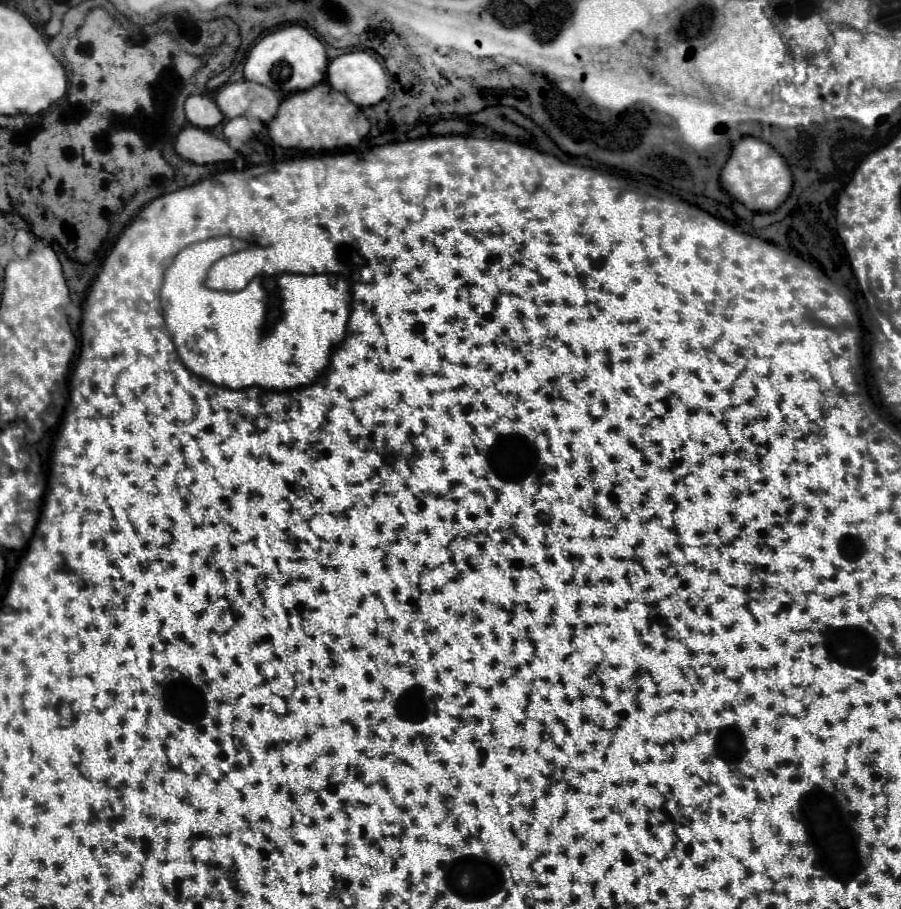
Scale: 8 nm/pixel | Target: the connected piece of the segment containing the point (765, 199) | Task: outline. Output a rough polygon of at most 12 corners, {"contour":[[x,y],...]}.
{"contour":[[745,136],[721,186],[753,212],[775,212],[793,176],[783,156]]}

